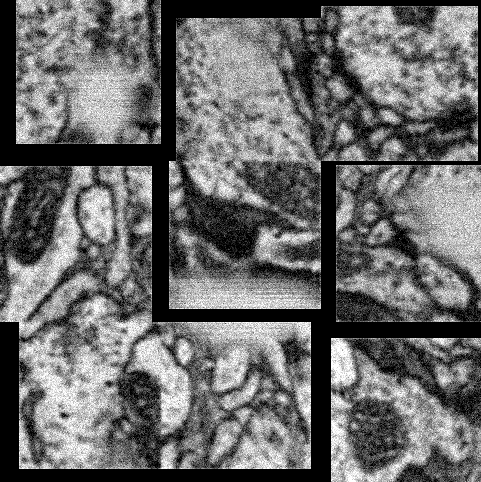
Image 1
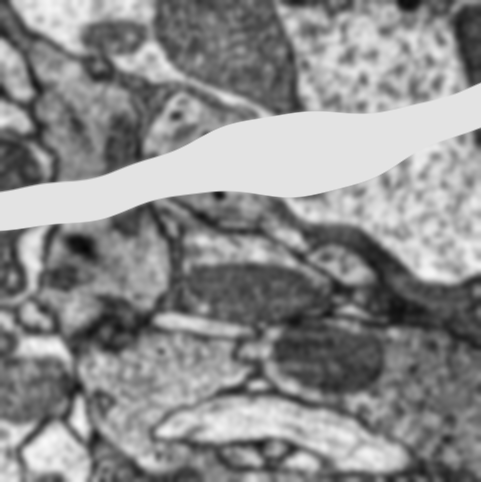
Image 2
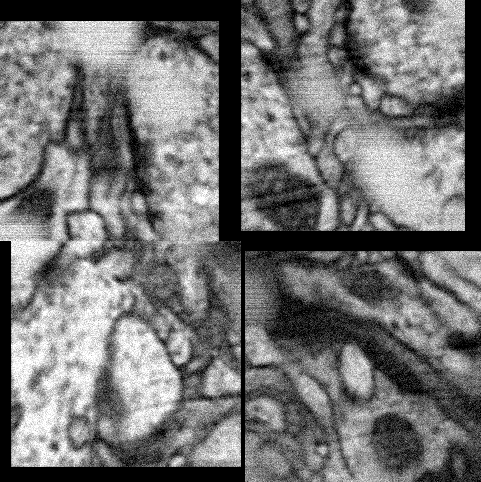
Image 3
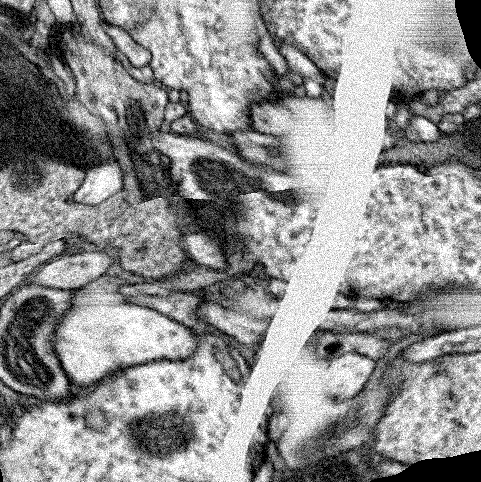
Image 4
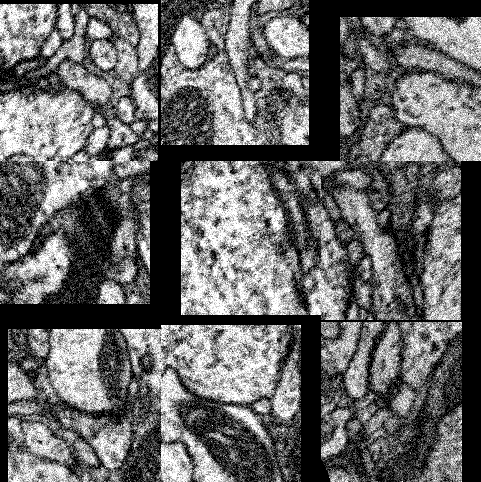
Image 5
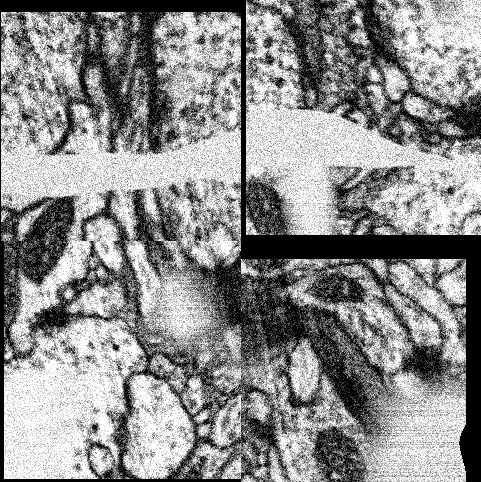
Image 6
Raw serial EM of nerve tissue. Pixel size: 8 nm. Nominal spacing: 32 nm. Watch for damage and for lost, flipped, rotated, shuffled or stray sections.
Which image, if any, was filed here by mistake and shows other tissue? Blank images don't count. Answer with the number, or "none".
2

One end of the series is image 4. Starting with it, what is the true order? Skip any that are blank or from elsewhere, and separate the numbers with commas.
4, 6, 3, 5, 1

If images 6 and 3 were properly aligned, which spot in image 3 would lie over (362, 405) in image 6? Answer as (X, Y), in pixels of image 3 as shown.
(414, 387)

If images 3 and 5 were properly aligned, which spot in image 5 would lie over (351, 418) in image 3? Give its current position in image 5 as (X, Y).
(215, 72)

